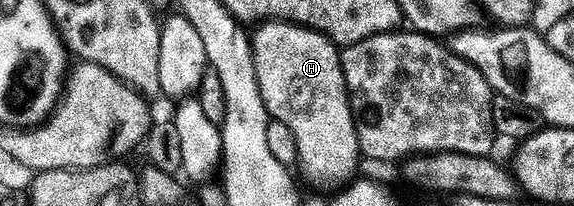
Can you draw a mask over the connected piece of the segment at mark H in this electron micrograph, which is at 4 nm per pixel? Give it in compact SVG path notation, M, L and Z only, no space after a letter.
M265 22L257 25L255 30L251 40L258 88L262 92L269 119L286 124L297 140L298 170L304 173L305 180L312 186L347 187L357 177L356 169L362 163L362 155L356 121L348 99L341 51L325 34L305 26L295 26L292 22Z

